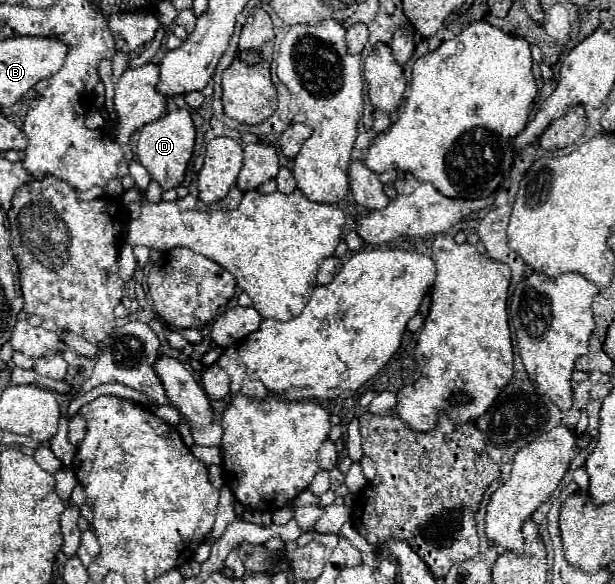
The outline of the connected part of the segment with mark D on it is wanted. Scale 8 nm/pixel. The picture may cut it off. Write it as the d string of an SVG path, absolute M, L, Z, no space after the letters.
M172 110L140 130L136 142L136 158L142 162L142 166L148 170L154 182L158 182L164 190L174 190L184 182L194 144L196 132L188 110Z

